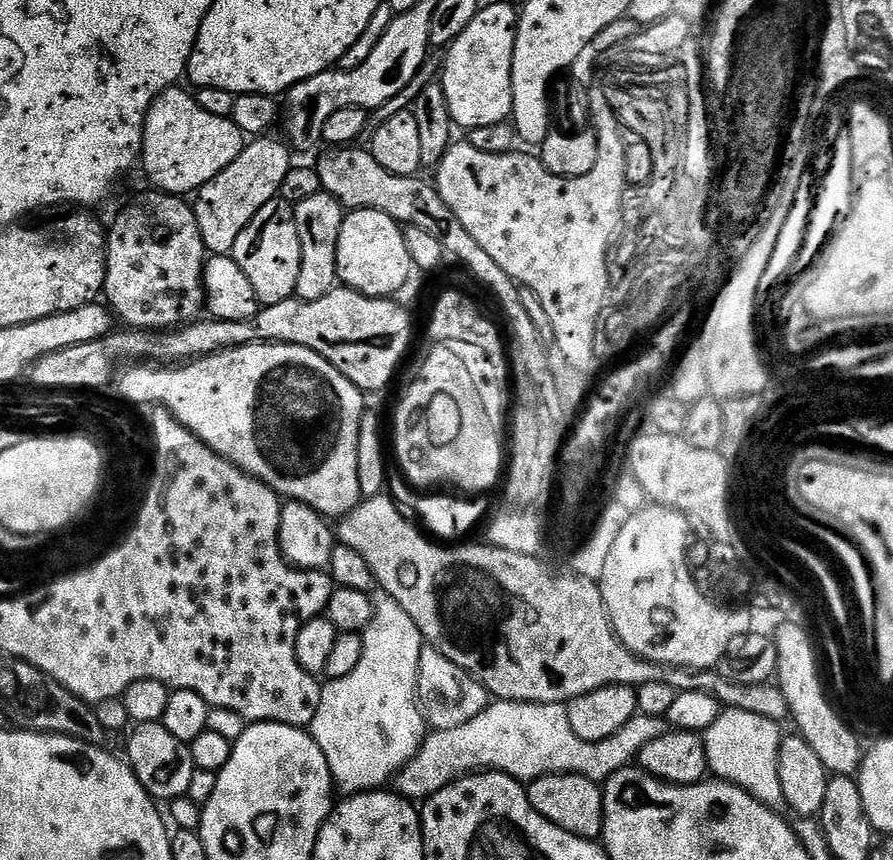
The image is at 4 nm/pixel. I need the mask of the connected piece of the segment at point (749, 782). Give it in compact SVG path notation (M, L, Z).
M724 708L718 722L703 732L708 771L717 780L726 780L730 784L737 784L763 804L776 806L784 799L782 794L782 778L778 778L778 758L780 757L780 742L782 739L781 725L770 718L762 718L762 714L750 714L741 708Z

